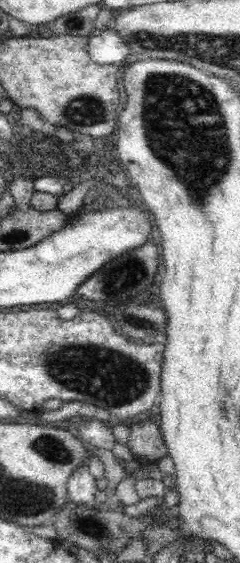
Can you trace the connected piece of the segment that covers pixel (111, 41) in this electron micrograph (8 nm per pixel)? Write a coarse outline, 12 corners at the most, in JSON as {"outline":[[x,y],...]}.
{"outline":[[110,27],[92,34],[88,54],[101,66],[118,65],[129,56]]}

